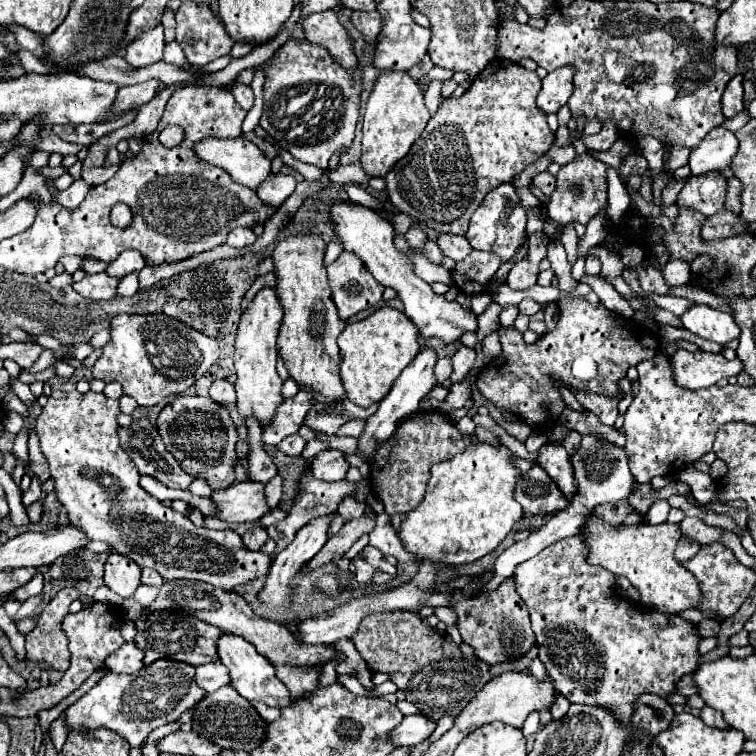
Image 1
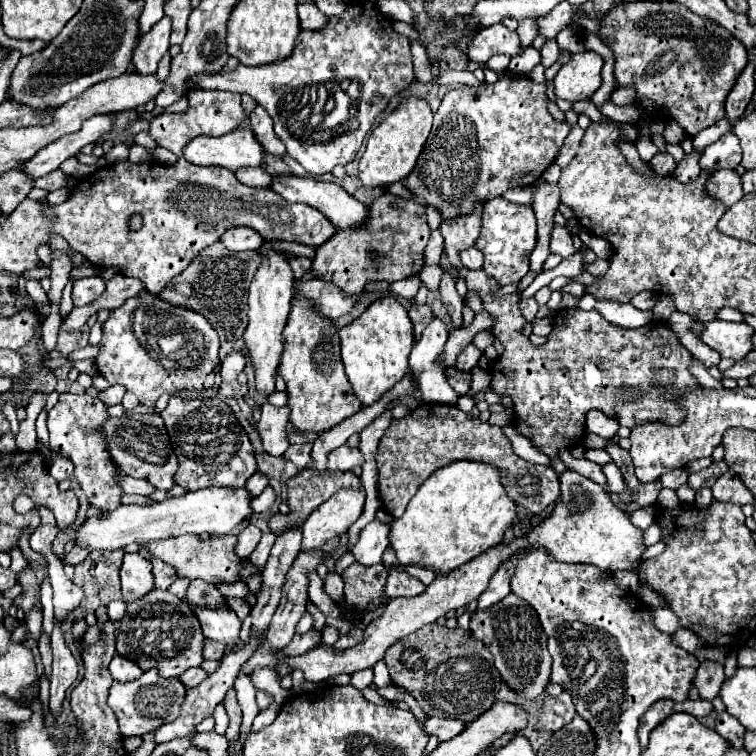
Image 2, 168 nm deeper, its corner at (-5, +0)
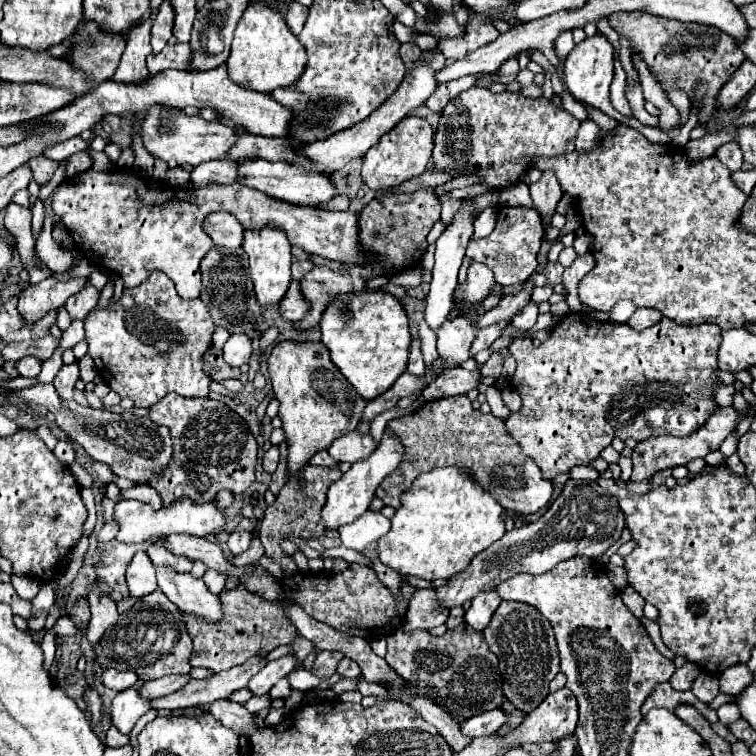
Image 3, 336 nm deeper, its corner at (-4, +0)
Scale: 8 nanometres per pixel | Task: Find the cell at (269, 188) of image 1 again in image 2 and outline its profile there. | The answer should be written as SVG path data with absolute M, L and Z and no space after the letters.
M262 168L236 170L236 178L238 178L242 184L256 186L256 188L268 188L270 182L272 182L272 176L270 176L266 170L262 170Z

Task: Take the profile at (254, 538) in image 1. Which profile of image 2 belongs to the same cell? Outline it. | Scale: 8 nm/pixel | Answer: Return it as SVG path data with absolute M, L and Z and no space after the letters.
M248 524L238 536L236 536L236 546L234 546L234 552L240 556L240 558L248 558L252 554L252 550L256 548L258 540L260 540L260 530L254 526L254 524Z

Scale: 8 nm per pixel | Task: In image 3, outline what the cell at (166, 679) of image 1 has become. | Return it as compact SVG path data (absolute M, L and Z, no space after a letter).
M139 686L117 692L117 696L111 702L111 718L121 734L129 734L135 722L151 710L151 700L143 698L137 688Z

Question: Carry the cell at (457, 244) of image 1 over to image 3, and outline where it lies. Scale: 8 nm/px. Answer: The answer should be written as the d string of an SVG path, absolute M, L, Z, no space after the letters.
M471 260L469 270L467 270L465 286L455 290L455 302L463 300L467 308L473 308L473 304L477 300L483 300L485 296L489 296L493 284L495 284L495 280L493 280L491 268L487 264Z

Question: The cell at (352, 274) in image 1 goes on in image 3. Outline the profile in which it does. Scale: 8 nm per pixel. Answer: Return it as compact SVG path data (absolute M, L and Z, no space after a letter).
M295 280L291 282L291 286L289 286L287 294L285 294L285 302L281 302L281 310L279 312L283 314L283 318L293 320L293 322L299 322L299 320L303 320L303 316L307 316L309 302L301 292L299 282L295 282Z

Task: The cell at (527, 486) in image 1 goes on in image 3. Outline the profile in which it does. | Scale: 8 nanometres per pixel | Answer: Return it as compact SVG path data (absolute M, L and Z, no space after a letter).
M467 396L425 402L419 410L393 418L387 424L387 430L391 430L403 444L403 460L377 488L377 496L385 502L385 506L399 508L401 494L411 488L413 480L439 466L469 468L475 480L489 490L505 510L521 514L535 514L553 494L551 482L541 476L539 466L531 458L519 452L517 442L505 430L505 422L493 414L473 410Z

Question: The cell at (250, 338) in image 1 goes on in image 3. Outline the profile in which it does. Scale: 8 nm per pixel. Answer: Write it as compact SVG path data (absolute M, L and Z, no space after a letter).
M269 226L263 230L245 230L243 250L249 256L249 270L255 286L257 304L265 308L279 308L291 282L291 244L285 238L285 232Z

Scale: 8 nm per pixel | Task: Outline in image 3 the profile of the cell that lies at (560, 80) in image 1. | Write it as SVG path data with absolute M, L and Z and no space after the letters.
M593 36L593 38L585 38L581 44L577 44L573 48L573 52L567 56L565 60L565 68L563 68L563 80L567 84L567 92L583 102L589 104L601 112L605 112L607 116L614 118L617 122L627 124L631 128L636 129L643 134L649 141L658 144L670 143L670 137L666 132L659 128L642 125L637 119L627 118L623 116L611 104L609 100L609 86L613 80L613 46L609 44L609 40L605 36Z

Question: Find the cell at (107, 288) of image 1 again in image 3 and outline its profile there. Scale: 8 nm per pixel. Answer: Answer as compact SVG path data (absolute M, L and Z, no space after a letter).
M87 282L83 290L73 294L65 302L65 308L67 308L67 312L71 314L73 320L79 320L79 318L85 318L97 306L97 300L99 300L99 290L95 290L95 286L91 286Z

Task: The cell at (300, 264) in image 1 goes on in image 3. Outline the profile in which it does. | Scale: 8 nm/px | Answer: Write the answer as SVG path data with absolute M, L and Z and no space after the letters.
M283 340L279 342L273 352L269 354L267 360L267 370L273 382L273 392L275 398L279 400L279 418L283 420L283 430L287 434L287 444L289 444L289 472L297 474L309 458L321 450L329 448L331 442L345 432L353 432L361 420L361 412L365 408L365 400L353 390L353 386L347 382L347 378L341 374L341 370L331 362L329 348L319 340L319 342L293 342L293 340Z

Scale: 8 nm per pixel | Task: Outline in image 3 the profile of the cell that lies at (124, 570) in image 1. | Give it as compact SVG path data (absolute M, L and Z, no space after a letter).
M143 550L135 552L131 564L127 566L125 578L127 578L131 598L143 598L145 594L151 594L153 590L157 590L155 566L151 564L147 552L143 552Z

